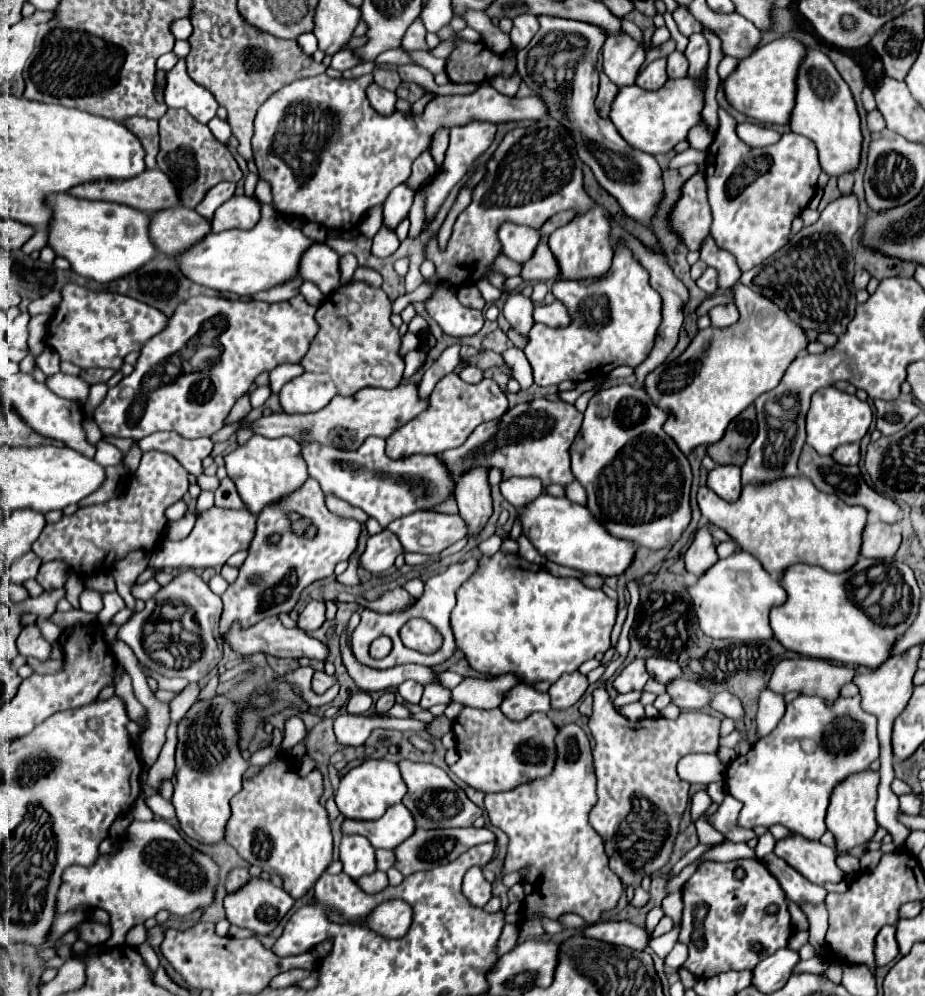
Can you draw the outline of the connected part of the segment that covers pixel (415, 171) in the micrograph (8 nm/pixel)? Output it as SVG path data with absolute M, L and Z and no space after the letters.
M426 149L426 151L416 159L416 163L414 163L414 167L412 167L412 175L410 175L410 179L406 181L406 185L414 187L414 189L420 189L420 187L424 187L424 185L434 177L434 173L436 173L436 163L434 163L434 157L432 157L430 149Z

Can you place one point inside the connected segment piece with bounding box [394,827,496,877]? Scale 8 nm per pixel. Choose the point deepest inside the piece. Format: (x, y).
(425, 849)

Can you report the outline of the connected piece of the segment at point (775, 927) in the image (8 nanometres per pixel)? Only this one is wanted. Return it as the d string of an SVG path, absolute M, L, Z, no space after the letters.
M740 859L732 863L702 861L684 885L682 901L684 913L678 941L688 945L688 959L684 967L698 979L714 977L732 969L752 969L756 963L760 963L760 959L772 955L780 947L786 947L792 935L792 919L788 913L786 895L776 877L758 859Z

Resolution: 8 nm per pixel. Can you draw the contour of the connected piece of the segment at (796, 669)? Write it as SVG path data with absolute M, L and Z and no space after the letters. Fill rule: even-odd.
M796 657L784 659L776 665L768 689L776 693L798 691L802 695L818 695L828 701L838 697L838 691L844 683L850 683L860 669L838 667L824 659Z

